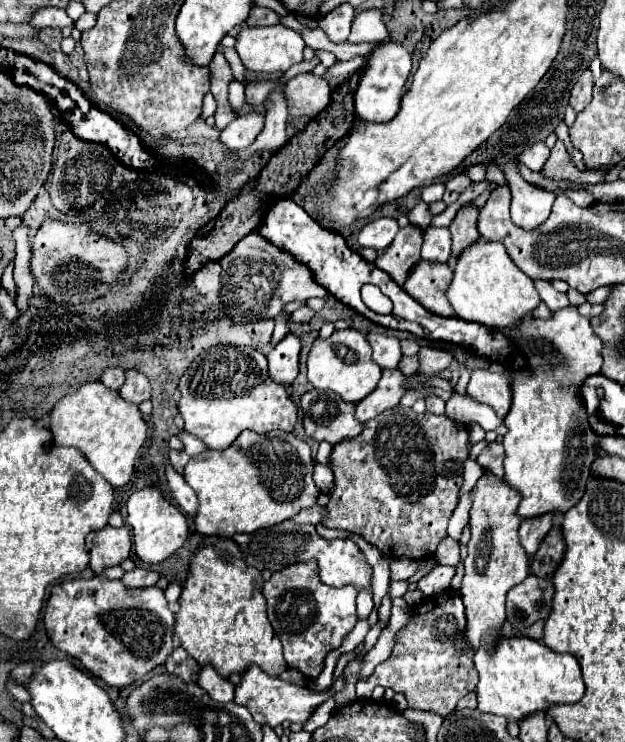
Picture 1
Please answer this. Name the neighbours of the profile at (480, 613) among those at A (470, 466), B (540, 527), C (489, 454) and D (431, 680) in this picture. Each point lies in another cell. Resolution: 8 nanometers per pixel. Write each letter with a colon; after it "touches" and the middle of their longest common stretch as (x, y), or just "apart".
A: touches (476, 480)
B: touches (520, 540)
C: touches (493, 473)
D: touches (466, 622)

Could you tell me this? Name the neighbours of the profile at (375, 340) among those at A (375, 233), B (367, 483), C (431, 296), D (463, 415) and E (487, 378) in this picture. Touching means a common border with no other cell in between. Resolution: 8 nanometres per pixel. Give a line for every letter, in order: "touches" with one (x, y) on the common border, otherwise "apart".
A: apart
B: apart
C: apart
D: apart
E: apart

